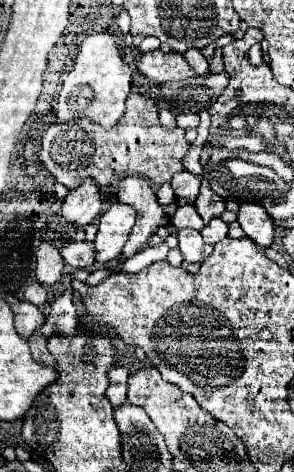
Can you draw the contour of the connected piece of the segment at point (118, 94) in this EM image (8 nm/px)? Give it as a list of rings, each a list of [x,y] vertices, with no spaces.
[[[97,32],[81,38],[79,52],[75,54],[75,66],[77,68],[71,70],[69,96],[65,100],[65,108],[59,112],[57,122],[73,122],[79,118],[87,118],[91,122],[101,124],[103,128],[111,128],[113,124],[117,124],[119,116],[123,116],[125,98],[131,92],[131,74],[133,74],[131,68],[125,62],[121,62],[121,54],[117,50],[113,36],[107,32]]]

